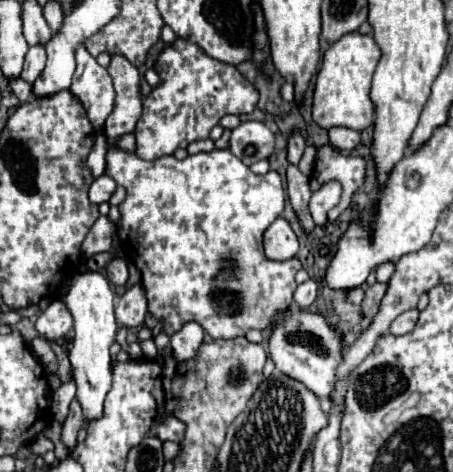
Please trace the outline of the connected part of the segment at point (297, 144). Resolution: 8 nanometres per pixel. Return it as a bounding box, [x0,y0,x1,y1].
[288,131,306,164]

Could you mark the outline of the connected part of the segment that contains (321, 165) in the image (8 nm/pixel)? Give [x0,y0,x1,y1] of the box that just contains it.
[310,144,366,220]

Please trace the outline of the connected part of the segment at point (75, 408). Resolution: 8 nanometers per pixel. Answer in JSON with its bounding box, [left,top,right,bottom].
[62,400,84,450]

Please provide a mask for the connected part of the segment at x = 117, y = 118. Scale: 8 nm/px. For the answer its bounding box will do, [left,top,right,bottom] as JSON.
[104,56,142,142]

